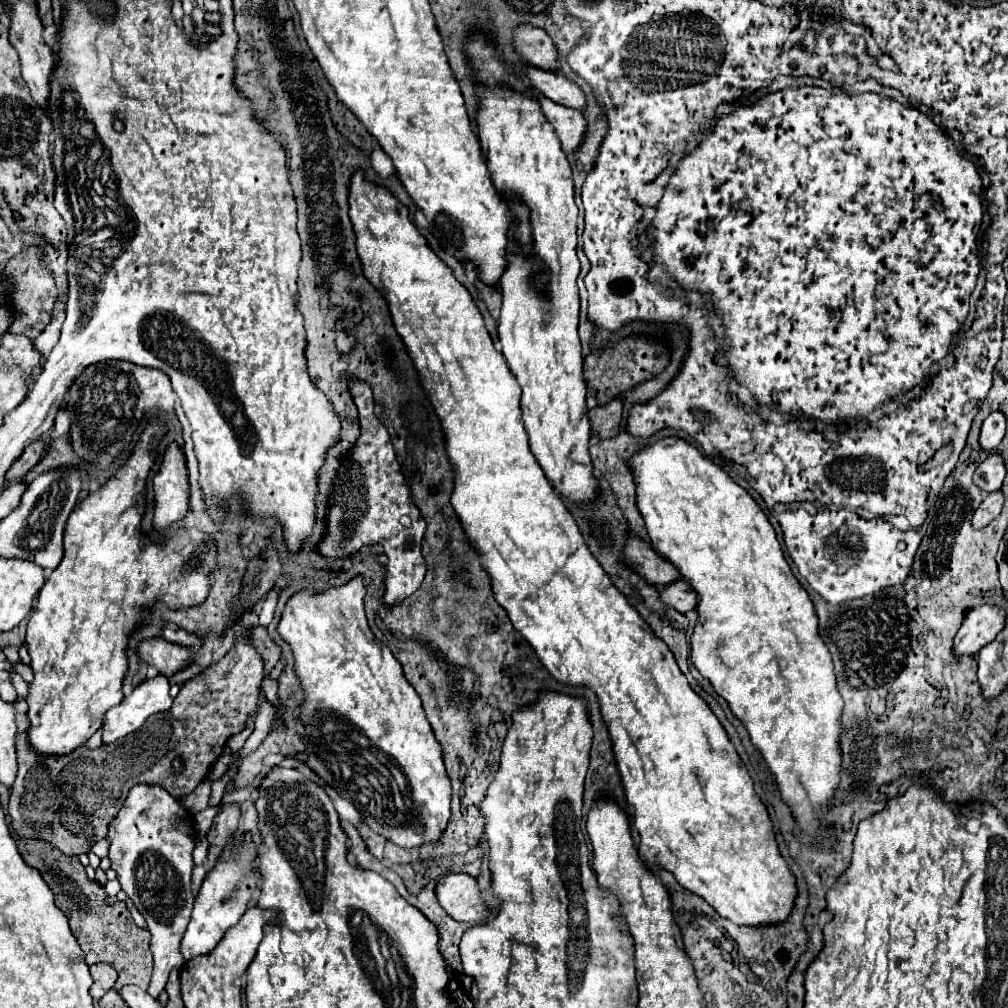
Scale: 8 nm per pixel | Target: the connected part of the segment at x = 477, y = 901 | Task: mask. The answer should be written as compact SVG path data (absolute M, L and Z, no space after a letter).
M452 873L442 877L436 885L436 897L444 911L456 921L476 925L486 921L490 915L490 907L478 889L476 877L468 873Z

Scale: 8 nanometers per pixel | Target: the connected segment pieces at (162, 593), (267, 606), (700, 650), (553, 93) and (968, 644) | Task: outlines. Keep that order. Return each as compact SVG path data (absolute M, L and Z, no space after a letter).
M150 417L146 429L142 431L138 443L134 445L132 449L132 455L128 457L128 461L94 493L90 493L86 499L78 501L74 511L70 513L68 517L68 523L66 523L66 529L64 529L64 559L62 563L58 565L58 569L54 569L44 587L40 589L38 593L38 601L32 609L32 617L28 621L28 633L26 633L26 645L28 645L28 653L32 657L32 669L34 669L34 683L30 685L30 695L28 695L28 719L30 719L30 729L28 729L28 739L30 739L30 745L34 751L38 753L46 753L46 755L64 755L64 753L70 753L74 751L76 747L84 745L94 731L98 731L102 727L102 721L104 721L104 713L110 709L110 707L116 707L120 705L120 701L124 699L122 695L122 681L124 681L124 675L128 671L128 655L126 655L126 649L128 649L128 639L130 635L134 633L134 629L138 629L140 625L148 625L148 619L150 619L150 611L154 609L156 601L162 601L166 603L168 609L190 609L190 607L198 607L202 603L202 599L208 597L208 591L210 591L210 581L208 581L208 575L218 567L218 547L214 545L214 541L210 541L200 529L196 527L190 527L190 529L184 529L184 535L182 537L176 537L176 539L166 539L164 543L152 543L148 537L144 537L142 529L140 529L140 523L142 523L142 517L144 517L144 511L146 511L146 477L158 457L156 453L156 447L160 443L160 439L168 433L168 425L164 421L160 421L158 417Z
M274 587L274 589L272 589L272 593L268 593L268 595L266 595L259 614L259 625L267 627L271 623L274 617L274 611L276 611L278 595L280 595L280 587Z
M666 437L666 439L660 439L652 445L646 445L642 449L638 449L632 457L628 457L628 469L634 477L634 483L636 483L636 505L644 517L644 523L646 523L646 529L648 529L648 535L650 535L650 541L652 541L652 547L662 555L666 557L670 563L674 563L682 577L692 585L692 589L698 593L698 623L694 627L694 633L692 633L692 661L696 665L696 669L710 679L714 691L726 699L726 703L730 705L732 713L744 723L744 727L748 729L750 733L750 739L752 739L752 745L762 753L764 761L768 763L770 771L774 773L776 781L778 781L778 787L780 787L780 793L782 793L782 801L790 805L792 813L796 815L796 819L800 821L800 825L810 833L810 835L816 835L816 841L814 845L818 847L818 839L822 839L822 833L824 829L820 827L820 821L816 815L822 815L822 809L826 807L826 799L832 797L832 793L836 791L840 779L838 779L838 773L840 773L840 763L842 763L842 755L840 755L840 743L838 743L838 737L840 737L840 731L842 731L842 723L840 723L840 715L842 715L842 707L844 707L844 701L836 689L836 677L834 677L834 667L832 667L832 659L830 659L830 651L826 649L826 645L822 643L820 635L818 635L818 617L816 617L816 611L814 611L814 605L808 597L808 593L804 591L804 587L798 583L798 579L794 577L790 565L786 563L784 559L784 553L780 549L780 543L776 539L776 533L768 521L768 517L764 515L764 511L758 507L758 503L748 495L746 489L742 489L738 483L734 483L718 465L714 465L708 457L704 457L696 447L692 447L690 443L686 443L684 439L680 437Z
M532 65L526 67L526 73L528 73L532 85L536 89L540 89L542 95L548 97L550 101L560 103L560 105L570 107L570 109L578 109L578 111L586 109L584 91L574 81L570 81L568 77L548 73L548 71L542 71L542 69L532 67Z
M978 605L974 607L956 639L954 639L954 651L958 655L976 655L984 645L988 645L990 641L994 641L994 637L1002 631L1006 623L1006 611L1000 609L998 605Z

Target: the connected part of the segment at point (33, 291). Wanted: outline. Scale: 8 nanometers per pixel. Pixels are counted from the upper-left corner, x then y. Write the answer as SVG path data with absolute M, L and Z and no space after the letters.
M38 247L24 249L24 253L18 253L18 257L12 257L8 261L8 265L4 267L2 273L6 273L14 281L14 289L16 289L14 301L18 303L16 307L22 309L20 317L10 327L10 333L26 335L30 341L34 341L46 329L46 325L50 323L52 309L54 309L54 303L56 303L56 297L58 297L54 275L52 275L52 269L46 263L44 251L38 249Z

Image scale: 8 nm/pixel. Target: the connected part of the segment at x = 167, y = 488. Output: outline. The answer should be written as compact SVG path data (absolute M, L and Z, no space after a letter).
M170 445L164 453L160 471L154 477L156 493L156 529L168 529L170 523L180 521L188 511L188 469L184 453L178 445Z

